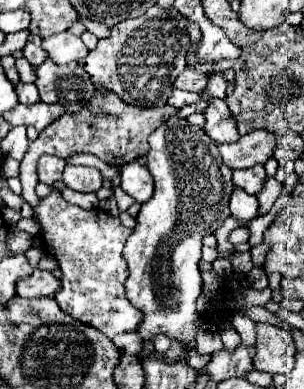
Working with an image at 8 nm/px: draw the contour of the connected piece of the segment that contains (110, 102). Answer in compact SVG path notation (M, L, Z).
M100 91L94 93L90 103L78 111L78 113L66 113L56 123L44 129L44 133L38 135L36 141L28 145L28 151L20 163L20 181L22 181L22 197L36 207L40 197L34 193L34 189L39 183L37 175L38 159L42 155L56 155L62 159L68 159L76 153L92 153L100 157L104 163L120 167L124 163L134 161L136 157L142 157L148 153L148 137L172 115L176 115L176 109L166 105L166 107L150 107L150 109L140 109L140 107L126 107L124 101L120 101L116 95Z

